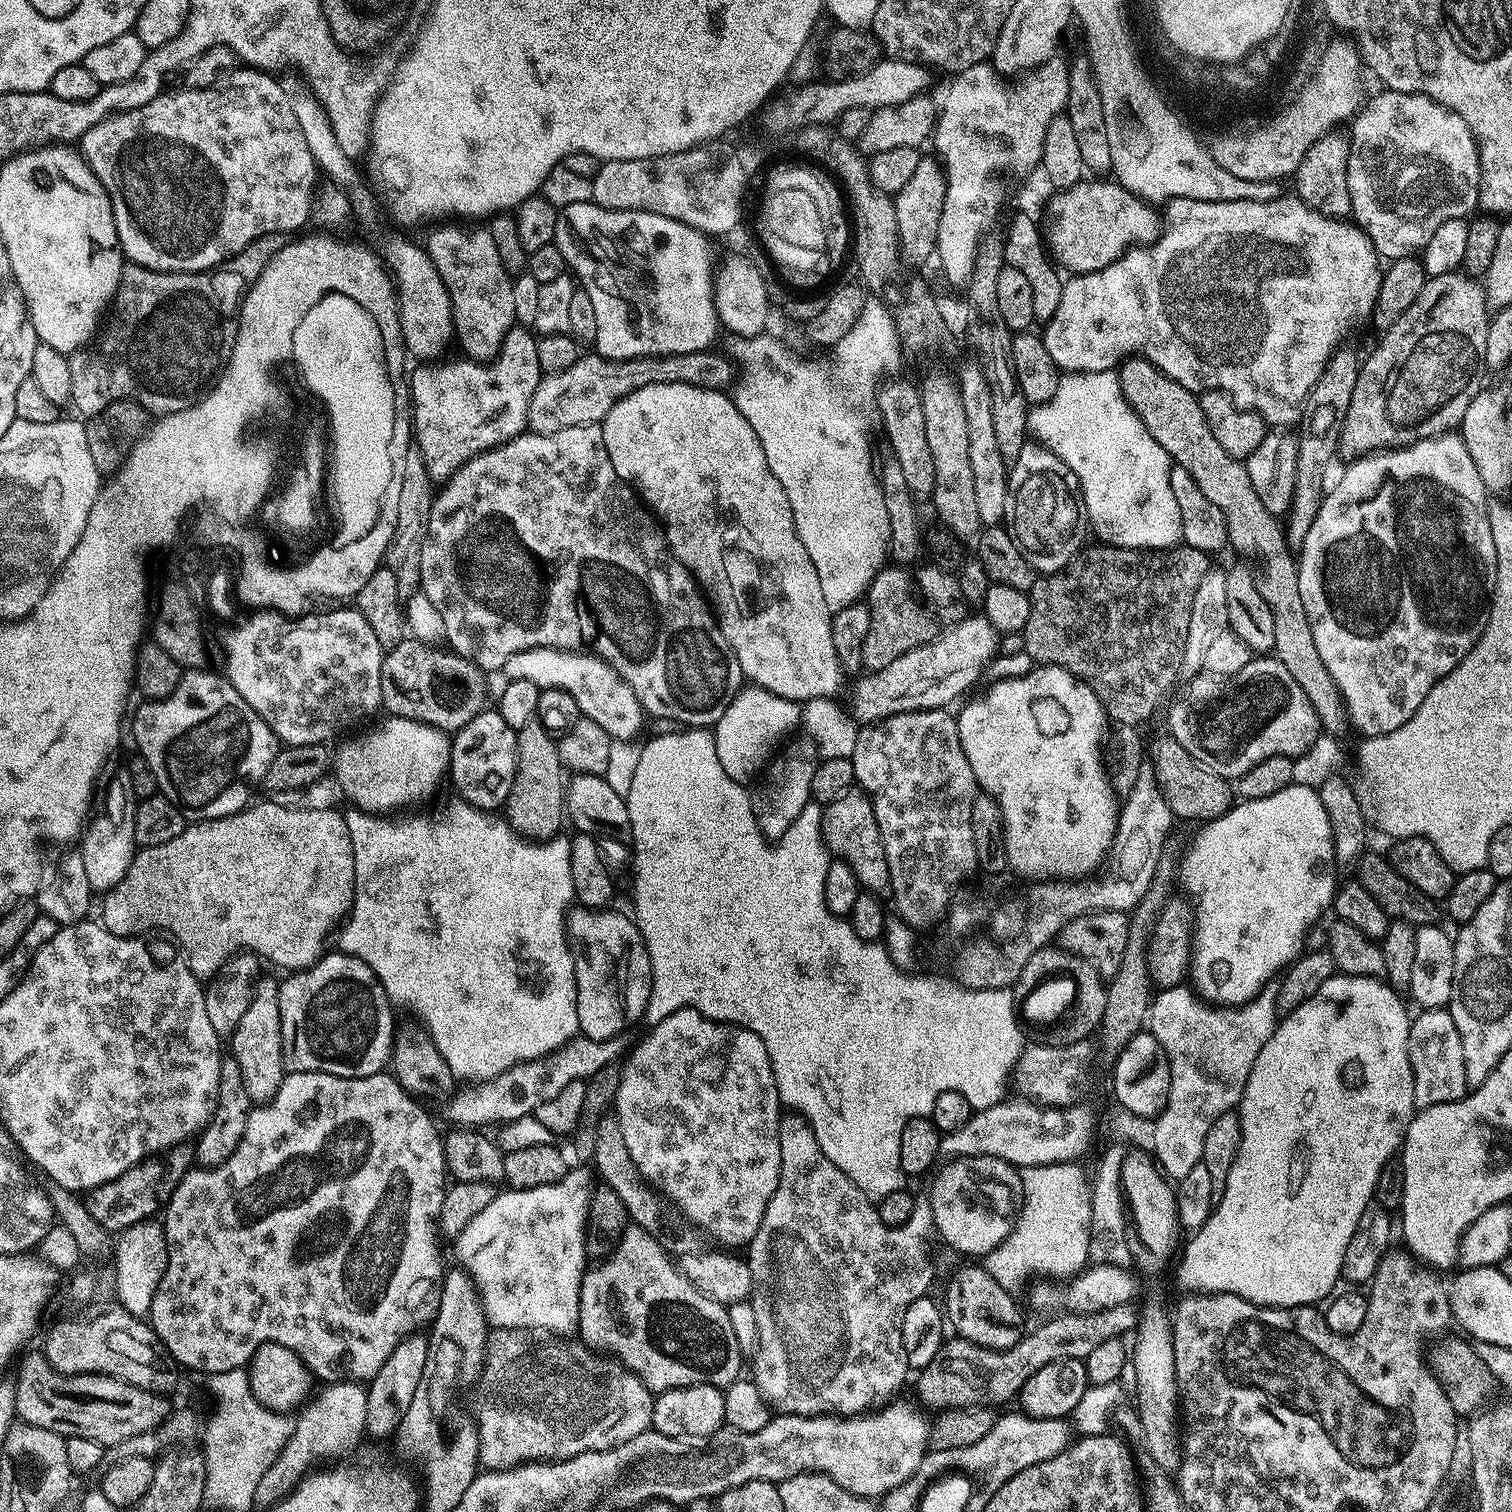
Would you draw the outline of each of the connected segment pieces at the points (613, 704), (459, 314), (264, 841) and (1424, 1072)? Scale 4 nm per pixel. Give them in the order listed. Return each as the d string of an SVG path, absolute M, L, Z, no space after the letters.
M531 648L514 654L504 663L504 669L512 680L534 682L540 689L566 690L574 702L578 702L581 717L598 722L602 730L616 742L632 742L646 721L644 708L638 702L634 690L598 654L588 650L567 648Z
M444 222L428 236L426 251L447 285L452 307L454 340L465 357L487 362L495 358L504 345L506 334L517 323L514 314L513 277L498 258L498 246L490 238L487 227L459 228L459 223Z
M256 804L235 812L233 816L223 816L217 820L197 820L189 823L178 834L178 838L170 838L170 842L162 842L162 846L140 848L132 857L130 866L120 882L109 892L103 893L104 905L100 908L99 923L103 924L110 934L115 936L143 937L151 928L165 928L173 932L175 943L190 970L198 978L211 978L216 971L228 961L229 957L241 950L251 950L257 957L269 960L284 970L311 968L321 956L325 955L324 943L328 940L328 931L335 929L352 910L352 899L356 893L354 878L354 852L350 842L350 834L346 830L346 822L338 811L331 812L328 808L287 808L284 804Z
M1447 1008L1417 1011L1408 1025L1408 1057L1414 1074L1414 1102L1417 1109L1461 1100L1468 1095L1466 1058L1462 1058L1462 1038Z

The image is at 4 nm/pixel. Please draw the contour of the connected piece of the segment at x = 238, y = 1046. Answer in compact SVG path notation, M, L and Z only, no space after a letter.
M261 975L252 989L250 1006L238 1021L230 1037L231 1055L236 1057L246 1081L246 1094L250 1094L253 1105L267 1104L278 1094L286 1069L282 1058L282 1022L280 1021L280 980L277 977Z

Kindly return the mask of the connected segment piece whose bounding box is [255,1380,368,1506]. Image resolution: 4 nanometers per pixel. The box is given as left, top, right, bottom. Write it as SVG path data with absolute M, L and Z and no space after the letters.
M341 1380L338 1384L325 1383L320 1393L317 1391L299 1409L293 1423L293 1432L286 1438L286 1444L278 1453L278 1458L271 1463L269 1470L262 1476L261 1482L258 1483L255 1503L257 1505L265 1504L271 1506L277 1500L287 1496L297 1484L308 1474L313 1467L315 1460L324 1460L326 1462L330 1456L340 1456L343 1452L348 1451L359 1442L363 1436L366 1436L366 1398L368 1397L367 1387L363 1383L353 1382L351 1380Z

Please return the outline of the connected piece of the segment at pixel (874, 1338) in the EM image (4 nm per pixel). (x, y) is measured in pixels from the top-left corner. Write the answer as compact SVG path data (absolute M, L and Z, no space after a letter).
M788 1114L780 1122L780 1149L782 1162L780 1163L780 1181L766 1206L766 1214L762 1214L762 1222L758 1226L758 1234L746 1245L746 1263L752 1271L754 1293L750 1303L756 1321L758 1322L758 1340L760 1346L755 1353L756 1376L754 1382L760 1387L760 1392L767 1398L769 1405L777 1413L786 1416L819 1416L821 1414L835 1414L838 1416L854 1416L863 1414L873 1407L876 1396L880 1402L887 1401L898 1388L904 1384L904 1379L910 1375L906 1350L902 1346L902 1318L906 1318L906 1306L918 1298L929 1295L928 1287L932 1284L932 1256L928 1253L928 1235L933 1235L932 1207L927 1195L916 1196L914 1214L910 1214L910 1222L901 1228L891 1228L878 1218L876 1204L830 1158L822 1154L822 1146L814 1138L808 1123L798 1114Z

